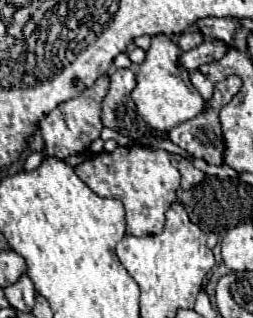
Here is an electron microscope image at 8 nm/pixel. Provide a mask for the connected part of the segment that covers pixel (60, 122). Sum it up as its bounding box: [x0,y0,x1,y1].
[39,73,109,159]

